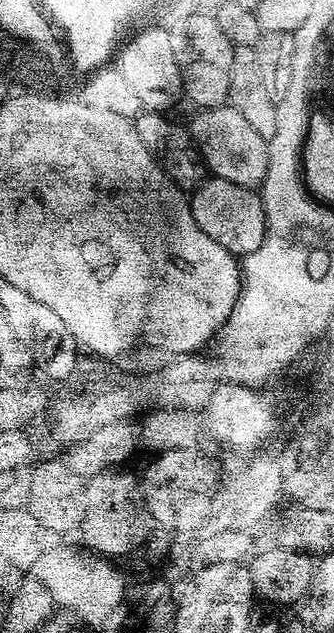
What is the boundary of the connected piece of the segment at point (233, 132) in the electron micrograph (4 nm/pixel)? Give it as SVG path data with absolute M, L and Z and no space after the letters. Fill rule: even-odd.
M234 108L218 109L209 112L204 117L205 121L200 125L200 137L198 136L198 146L203 153L207 168L213 169L215 176L226 183L234 183L234 187L242 187L251 193L263 194L264 186L268 184L268 162L272 158L272 147L270 142L262 139L262 135L257 135L250 127L247 119L242 119L238 111Z

